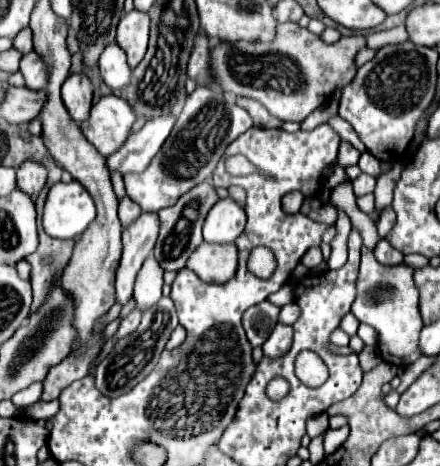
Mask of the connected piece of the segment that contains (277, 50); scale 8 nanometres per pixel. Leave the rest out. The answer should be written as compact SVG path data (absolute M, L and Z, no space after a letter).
M278 24L276 40L272 44L264 42L220 42L212 46L212 70L216 82L222 86L224 92L234 92L236 96L250 96L266 106L266 110L280 118L282 122L302 122L312 110L324 104L336 90L342 90L346 84L352 82L356 76L356 54L366 48L364 36L342 36L336 44L326 44L320 36L312 34L298 24Z

